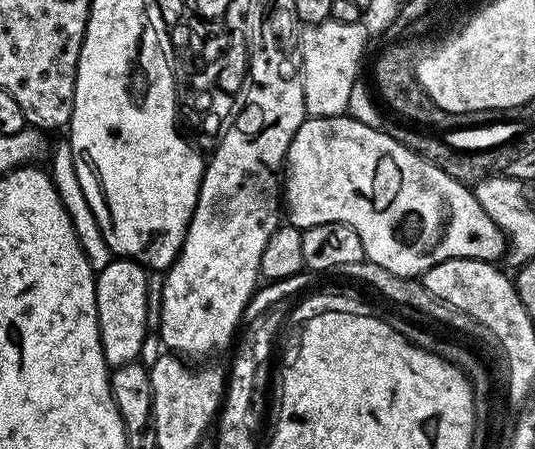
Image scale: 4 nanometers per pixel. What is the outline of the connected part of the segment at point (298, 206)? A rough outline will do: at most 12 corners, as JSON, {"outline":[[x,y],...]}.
{"outline":[[307,117],[285,217],[345,223],[366,260],[422,278],[498,262],[474,192],[382,128]]}

